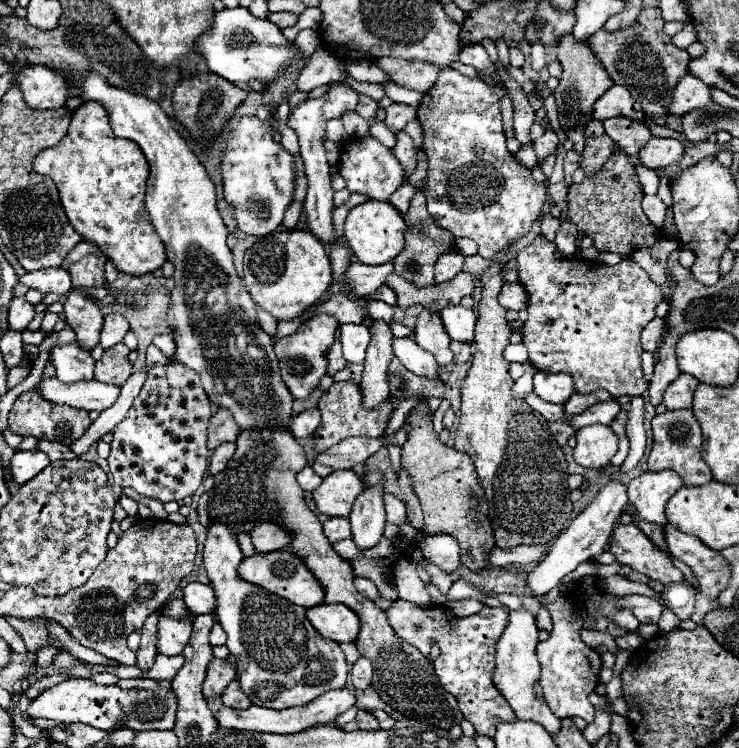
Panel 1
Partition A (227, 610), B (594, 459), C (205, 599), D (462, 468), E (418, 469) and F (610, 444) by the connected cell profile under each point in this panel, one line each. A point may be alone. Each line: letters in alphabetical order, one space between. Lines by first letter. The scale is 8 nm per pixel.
A
B F
C
D E

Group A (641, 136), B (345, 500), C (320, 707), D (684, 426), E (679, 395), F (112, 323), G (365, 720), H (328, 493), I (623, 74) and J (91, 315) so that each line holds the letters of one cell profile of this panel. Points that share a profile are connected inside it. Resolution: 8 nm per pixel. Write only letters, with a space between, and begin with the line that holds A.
A
B H
C
D
E
F
G
I
J

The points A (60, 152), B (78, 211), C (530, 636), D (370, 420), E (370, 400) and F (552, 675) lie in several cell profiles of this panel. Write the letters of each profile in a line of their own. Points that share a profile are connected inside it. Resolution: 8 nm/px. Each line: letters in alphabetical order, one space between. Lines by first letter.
A B
C
D
E
F

